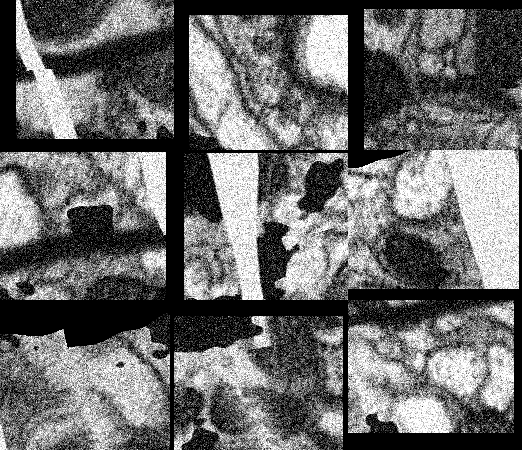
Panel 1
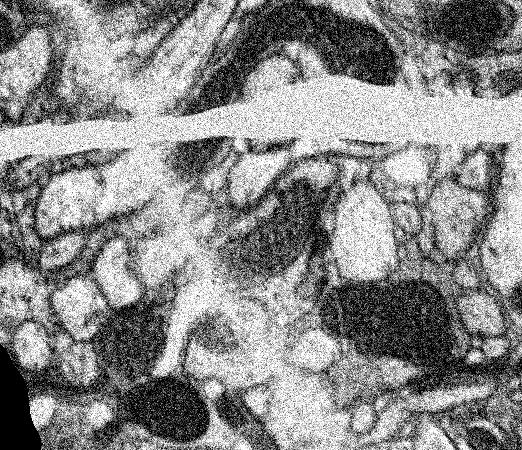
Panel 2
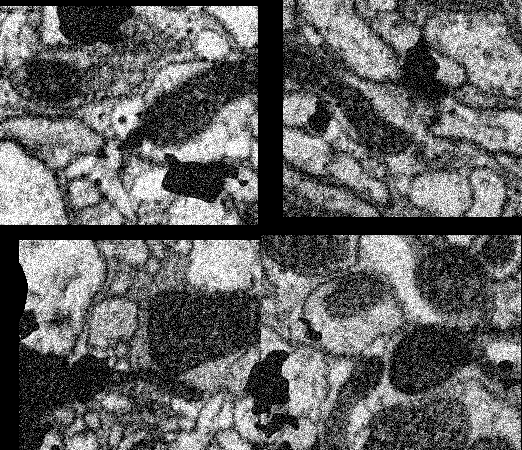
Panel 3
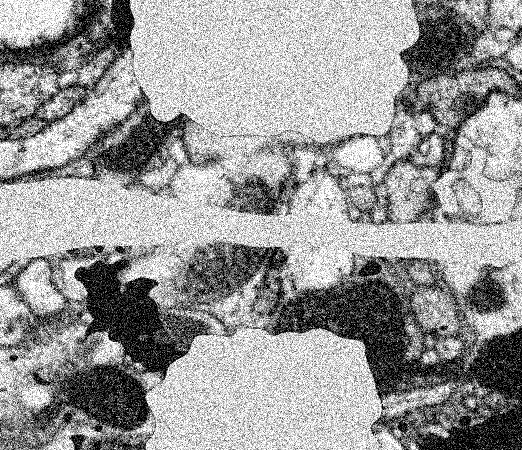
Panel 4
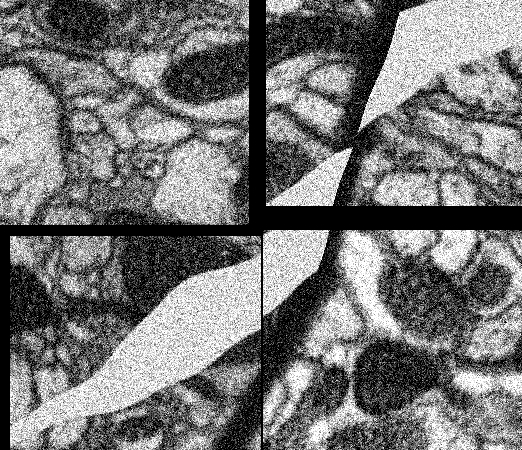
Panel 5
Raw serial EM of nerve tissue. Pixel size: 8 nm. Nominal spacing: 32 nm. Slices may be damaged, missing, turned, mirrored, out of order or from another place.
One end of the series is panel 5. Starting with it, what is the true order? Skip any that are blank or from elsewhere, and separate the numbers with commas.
5, 3, 1, 4, 2

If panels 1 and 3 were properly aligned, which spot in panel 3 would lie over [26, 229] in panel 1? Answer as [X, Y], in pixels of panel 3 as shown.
[37, 181]

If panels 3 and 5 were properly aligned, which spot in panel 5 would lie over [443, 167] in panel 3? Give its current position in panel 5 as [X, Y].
[412, 167]

